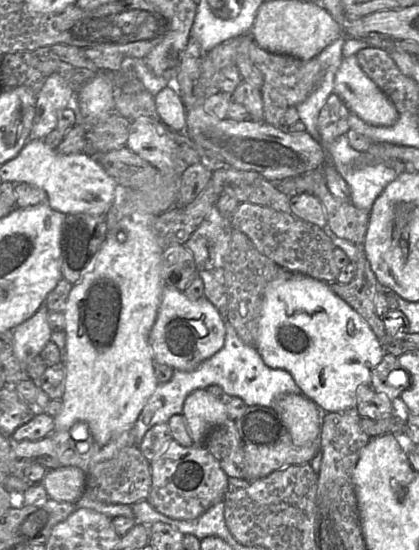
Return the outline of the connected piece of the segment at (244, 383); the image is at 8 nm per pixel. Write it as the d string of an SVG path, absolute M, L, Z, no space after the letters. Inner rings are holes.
M227 319L225 324L224 346L213 356L204 360L191 371L174 370L171 379L158 386L146 405L143 407L135 423L135 445L139 447L144 435L155 425L167 423L168 420L181 414L184 401L188 395L196 390L206 390L211 385L218 385L230 396L240 397L248 407L267 406L274 408L276 399L285 394L303 395L301 389L295 383L292 375L283 369L268 367L255 348L246 345L239 337L235 328ZM230 374L236 376L236 380L230 379Z

